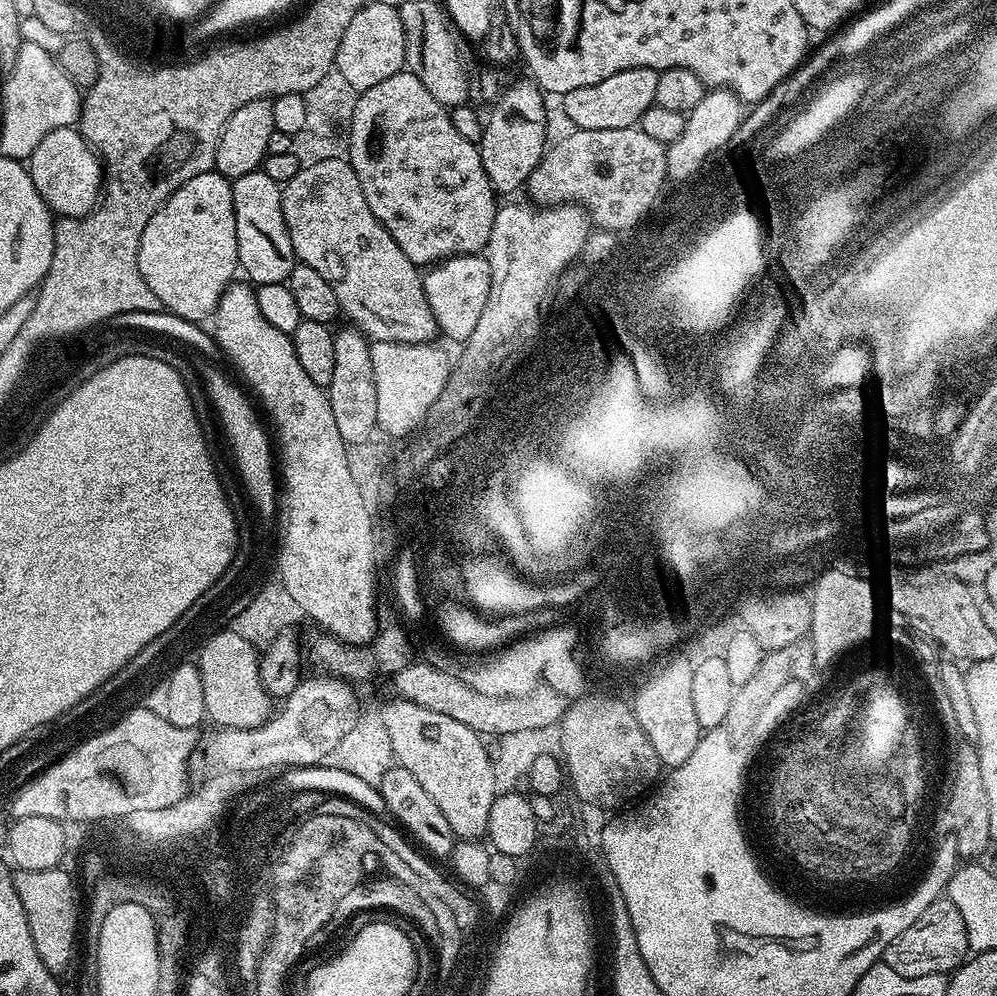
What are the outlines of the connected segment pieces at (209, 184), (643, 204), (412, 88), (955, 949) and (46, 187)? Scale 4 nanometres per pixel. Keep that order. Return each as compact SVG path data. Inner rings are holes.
M220 172L198 174L183 184L142 230L138 270L164 309L182 319L207 321L229 284L237 279L240 264L231 190L232 181Z
M638 126L618 130L577 128L569 133L569 136L562 137L540 157L538 166L530 174L526 185L527 199L537 206L575 204L584 209L589 221L597 229L615 234L624 233L626 226L636 221L641 213L653 210L654 202L660 196L660 187L668 176L665 145L654 142L654 138L650 138L650 134Z
M407 70L395 72L390 74L390 78L378 82L378 86L370 86L366 91L359 93L352 119L347 122L346 129L348 129L346 159L358 174L358 182L362 186L362 195L366 198L366 206L370 206L374 218L378 218L378 222L388 231L390 238L394 238L394 242L398 242L402 254L406 254L406 258L410 258L412 264L435 266L441 260L448 260L452 256L475 256L487 249L490 230L494 226L496 217L498 196L492 191L492 183L486 178L479 147L473 141L462 138L462 134L458 134L458 130L454 130L454 122L449 109L444 108L426 91L426 86L422 86L422 82L418 82L418 78L413 72ZM376 128L380 131L380 149L376 153L372 153L372 135L375 134Z
M941 898L930 902L922 915L886 946L882 963L902 978L922 978L922 974L951 974L968 959L970 949L966 938L966 922L954 902Z
M75 127L50 130L26 161L38 194L57 217L84 216L98 203L102 191L102 165Z

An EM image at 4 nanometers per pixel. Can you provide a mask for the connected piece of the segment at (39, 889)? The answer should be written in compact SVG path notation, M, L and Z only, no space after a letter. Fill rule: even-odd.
M63 867L58 868L51 868L50 870L26 870L25 872L17 871L15 875L12 877L12 881L14 882L14 890L18 890L18 898L22 898L22 910L26 910L26 922L30 922L30 934L34 938L34 950L38 950L38 958L42 958L42 962L46 966L46 970L50 970L54 974L61 974L60 972L64 972L67 970L68 967L72 964L72 955L76 952L76 934L78 938L78 933L81 931L82 928L82 909L80 910L80 900L78 897L76 897L76 884L74 881L72 881L72 876L68 872L64 872L65 869Z

